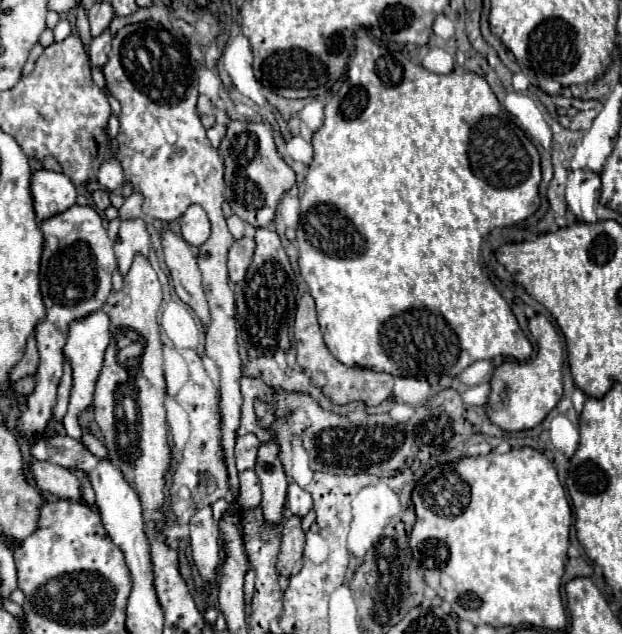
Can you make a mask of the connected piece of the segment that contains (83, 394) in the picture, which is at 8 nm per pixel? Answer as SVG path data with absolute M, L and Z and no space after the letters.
M100 309L96 313L90 313L88 317L82 317L78 321L72 321L70 329L68 329L68 339L66 345L62 349L64 359L72 365L72 373L74 373L74 387L72 387L72 395L70 395L70 405L68 405L68 413L66 419L68 421L76 421L76 415L80 411L84 411L90 403L92 403L92 393L94 393L94 385L96 379L100 375L102 369L102 361L104 361L104 351L108 347L110 341L110 333L108 333L108 315Z

